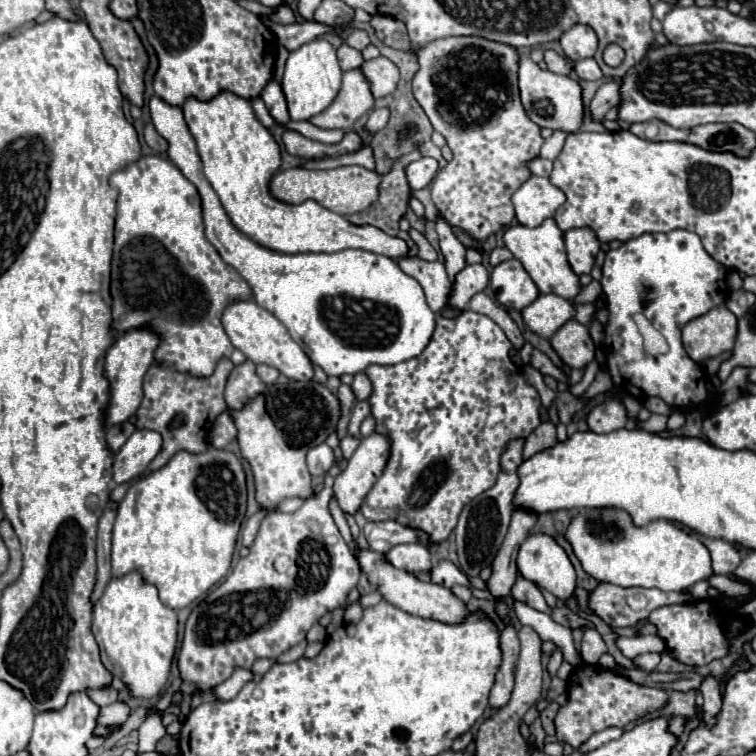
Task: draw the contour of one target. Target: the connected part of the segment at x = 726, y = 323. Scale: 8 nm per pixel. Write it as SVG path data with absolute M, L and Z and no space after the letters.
M716 306L682 328L682 342L688 356L702 364L708 358L732 350L736 338L736 316L726 306Z

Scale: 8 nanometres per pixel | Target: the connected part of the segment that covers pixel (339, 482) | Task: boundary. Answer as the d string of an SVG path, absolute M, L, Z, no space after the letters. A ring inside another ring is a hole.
M374 432L374 434L360 440L360 446L352 454L352 458L348 460L348 466L334 478L334 498L338 500L338 506L342 508L342 512L354 516L360 510L368 490L372 488L372 484L382 474L386 460L388 460L388 438L386 436Z

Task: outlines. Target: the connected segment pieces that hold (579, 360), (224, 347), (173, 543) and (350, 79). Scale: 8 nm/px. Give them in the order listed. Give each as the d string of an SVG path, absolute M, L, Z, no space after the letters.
M576 320L566 322L552 338L552 348L570 368L584 368L594 360L594 342L588 334L588 328Z
M156 154L142 156L138 162L112 174L110 184L120 192L110 288L114 298L114 328L122 332L148 324L156 334L162 336L162 342L156 350L156 360L174 366L178 372L210 376L216 362L224 356L230 356L234 350L220 324L222 310L234 300L250 298L252 290L248 282L232 266L224 264L216 248L206 240L198 190L168 158Z
M208 448L200 454L180 450L166 466L138 478L118 504L112 530L112 576L138 570L146 582L154 584L160 600L168 608L184 608L212 588L230 570L238 530L246 514L246 474L242 462L228 450Z
M360 68L348 70L344 72L342 88L334 98L334 102L320 114L312 116L310 122L322 130L334 130L334 128L350 130L362 114L372 110L372 106L374 98Z

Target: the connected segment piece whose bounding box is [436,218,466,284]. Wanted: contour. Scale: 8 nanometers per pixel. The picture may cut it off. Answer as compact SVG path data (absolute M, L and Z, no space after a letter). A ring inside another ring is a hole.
M438 218L436 220L436 232L440 236L440 250L446 258L444 266L446 266L446 272L448 272L448 278L452 280L454 284L454 278L460 270L466 268L466 248L462 246L462 242L452 234L452 228L448 226L446 220Z

